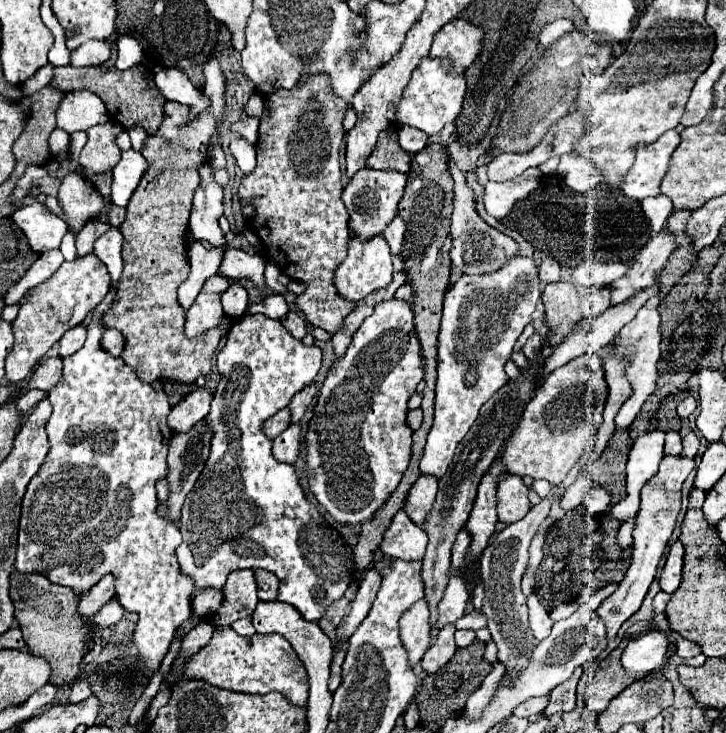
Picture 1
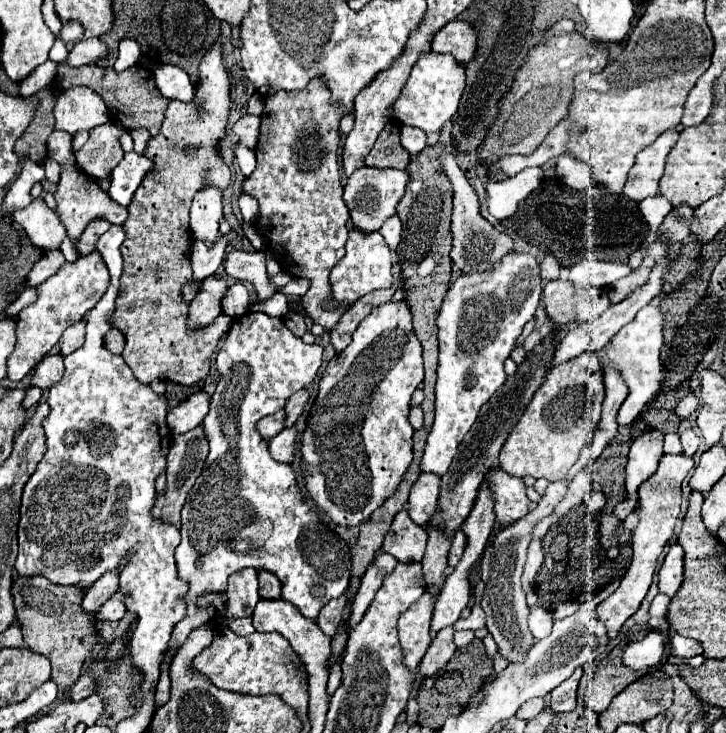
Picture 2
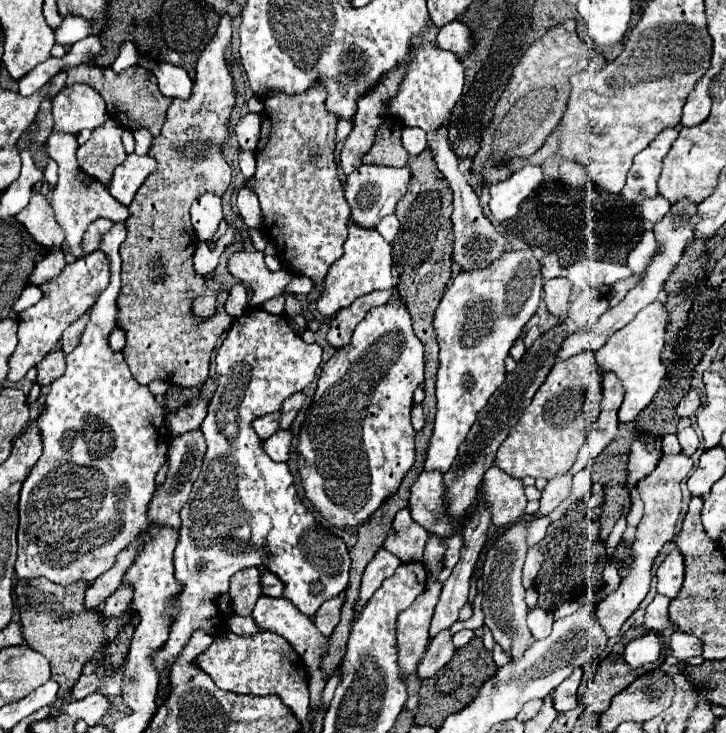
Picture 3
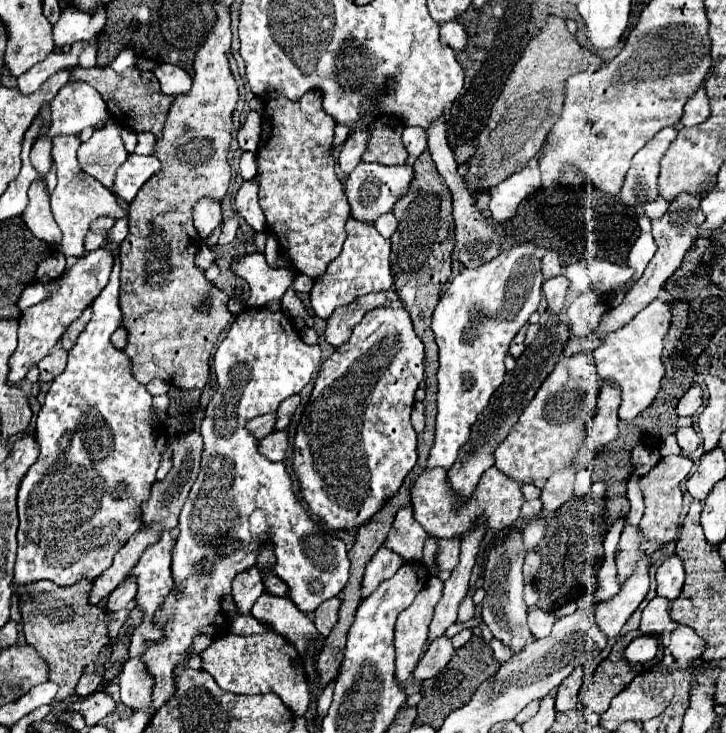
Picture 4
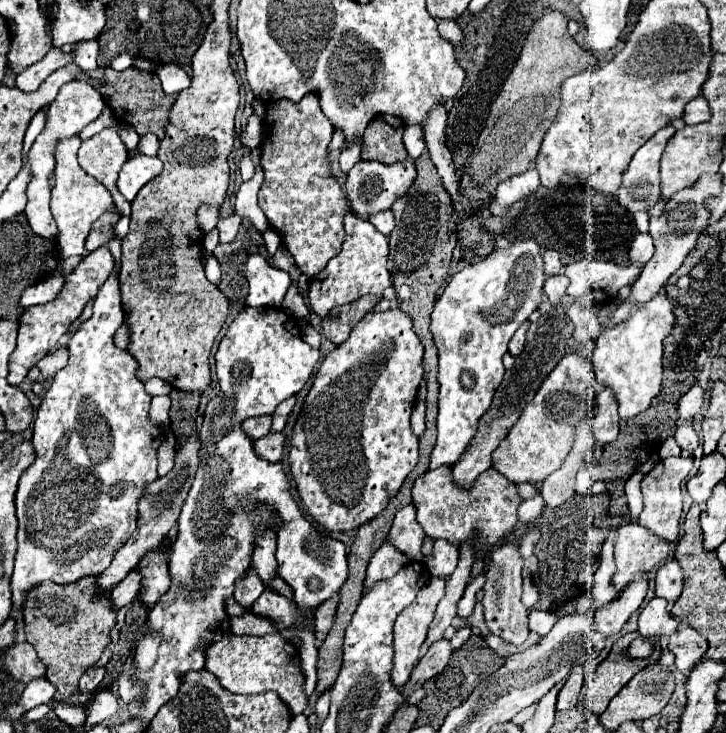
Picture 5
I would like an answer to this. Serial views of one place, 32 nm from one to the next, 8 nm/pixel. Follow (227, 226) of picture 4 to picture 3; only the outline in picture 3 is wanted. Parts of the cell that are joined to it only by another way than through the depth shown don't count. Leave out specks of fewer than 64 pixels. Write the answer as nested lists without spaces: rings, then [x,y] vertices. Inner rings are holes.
[[[230,224],[230,226],[228,226],[228,232],[226,232],[224,236],[220,236],[212,248],[205,242],[199,241],[196,244],[193,264],[194,272],[196,272],[198,276],[206,276],[206,274],[210,274],[210,272],[216,270],[218,260],[220,260],[224,248],[232,242],[232,234],[234,234],[234,226]]]

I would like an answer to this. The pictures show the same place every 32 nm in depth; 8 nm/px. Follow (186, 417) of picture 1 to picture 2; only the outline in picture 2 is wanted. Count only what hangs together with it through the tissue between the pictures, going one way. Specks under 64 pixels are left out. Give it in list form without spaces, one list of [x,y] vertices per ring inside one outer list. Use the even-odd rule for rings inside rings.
[[[198,390],[192,396],[188,396],[184,402],[180,402],[176,408],[168,412],[168,426],[172,434],[176,436],[202,424],[202,420],[208,414],[208,408],[210,408],[210,396],[204,390]]]

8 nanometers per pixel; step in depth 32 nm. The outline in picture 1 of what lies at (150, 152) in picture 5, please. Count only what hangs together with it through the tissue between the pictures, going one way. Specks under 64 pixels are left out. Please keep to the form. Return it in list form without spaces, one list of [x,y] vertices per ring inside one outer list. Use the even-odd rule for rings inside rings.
[[[134,126],[134,128],[128,128],[126,132],[128,132],[128,136],[130,136],[130,142],[132,142],[132,148],[140,152],[140,148],[142,148],[142,142],[144,142],[144,138],[148,136],[148,134],[146,134],[146,130],[142,130],[142,128]]]

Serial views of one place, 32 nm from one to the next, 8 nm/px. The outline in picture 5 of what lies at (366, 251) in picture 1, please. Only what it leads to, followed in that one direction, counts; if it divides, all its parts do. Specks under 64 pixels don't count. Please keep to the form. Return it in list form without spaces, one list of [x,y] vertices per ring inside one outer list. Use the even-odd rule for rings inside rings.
[[[352,212],[344,218],[346,228],[346,240],[336,258],[328,262],[328,266],[314,278],[310,284],[308,300],[312,302],[312,312],[318,316],[326,316],[334,306],[350,304],[366,294],[382,294],[390,284],[390,272],[386,268],[388,264],[388,238],[378,234],[374,226],[366,220],[356,218]]]

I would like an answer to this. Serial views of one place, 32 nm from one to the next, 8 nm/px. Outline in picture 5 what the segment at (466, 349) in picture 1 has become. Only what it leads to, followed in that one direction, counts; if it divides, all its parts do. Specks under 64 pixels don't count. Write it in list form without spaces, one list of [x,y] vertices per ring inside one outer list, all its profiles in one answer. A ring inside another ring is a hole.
[[[520,238],[508,248],[498,248],[492,254],[492,258],[462,268],[458,274],[454,274],[454,278],[444,288],[444,294],[438,298],[436,308],[432,312],[432,324],[430,324],[434,344],[440,352],[440,366],[438,366],[440,394],[438,394],[438,424],[436,424],[438,438],[430,454],[430,468],[438,468],[444,464],[452,466],[466,450],[470,436],[474,436],[478,418],[490,408],[494,390],[500,386],[504,378],[502,356],[508,352],[508,342],[512,334],[540,306],[542,284],[544,284],[544,270],[542,270],[540,248],[536,240]]]

